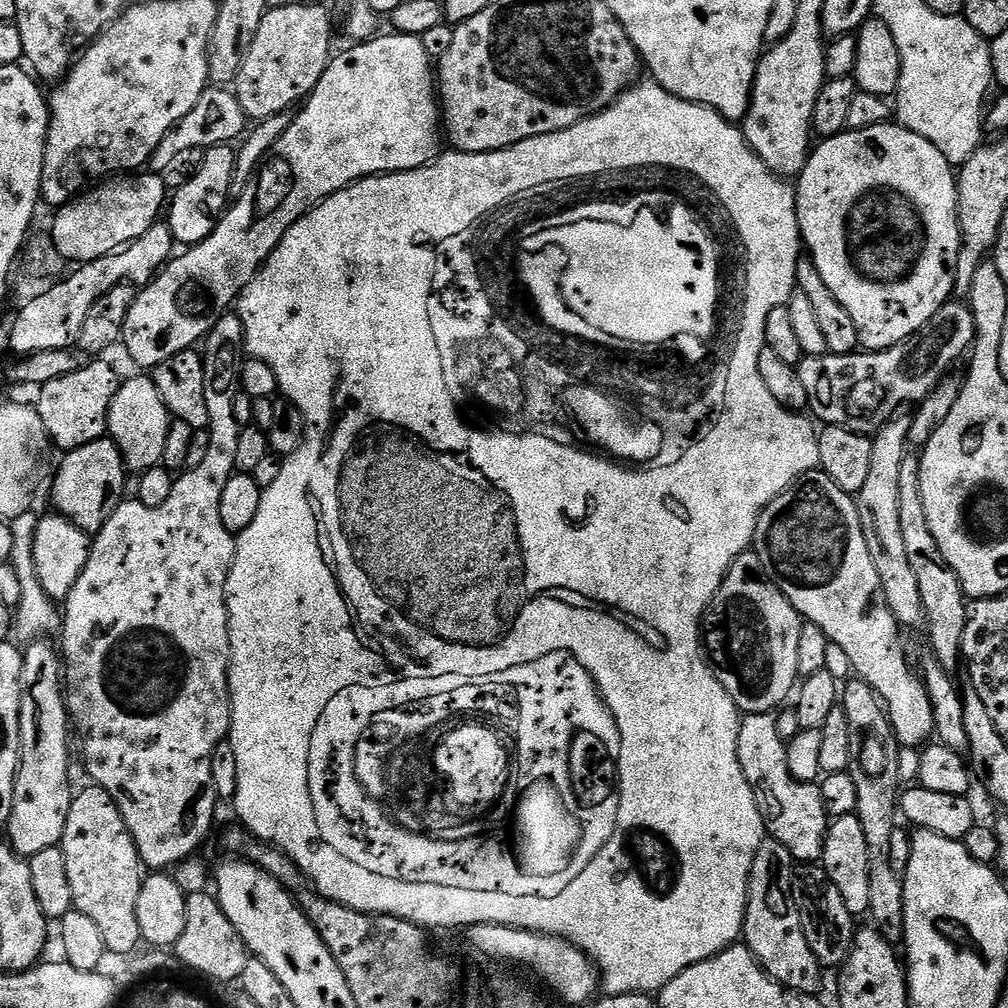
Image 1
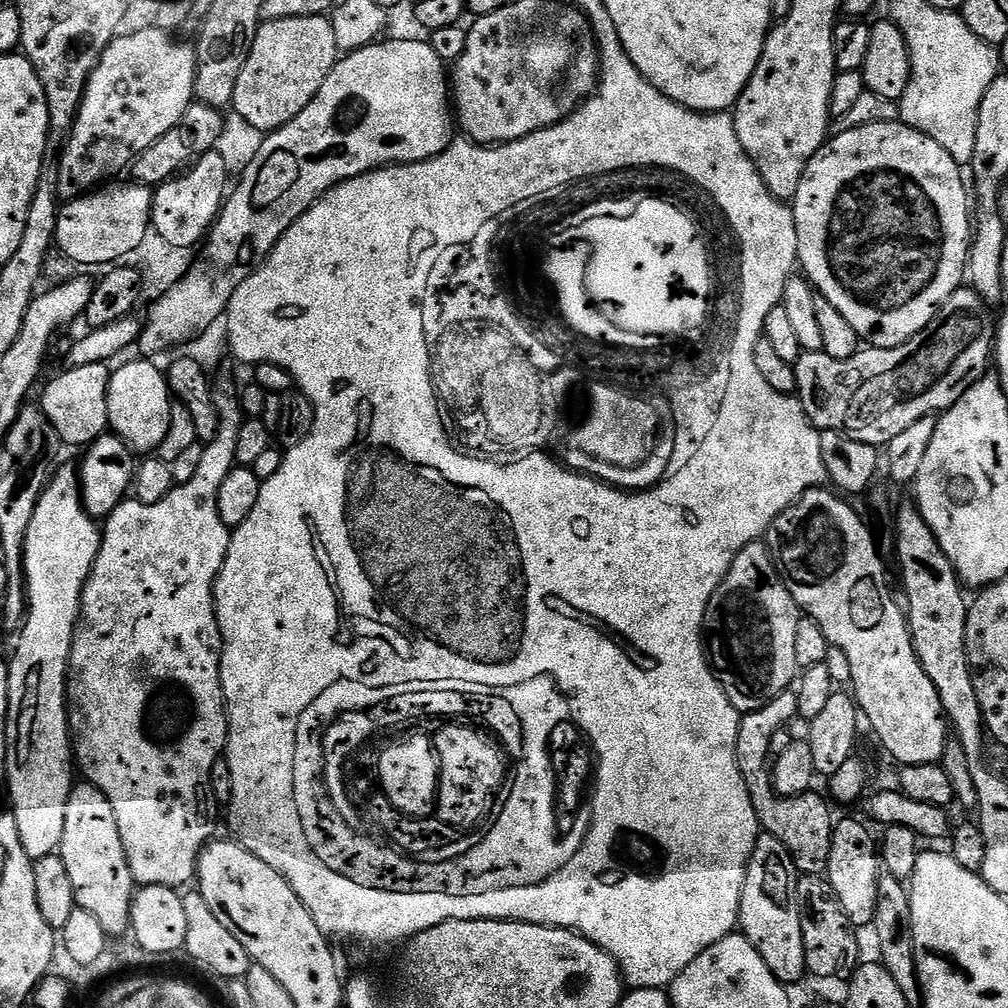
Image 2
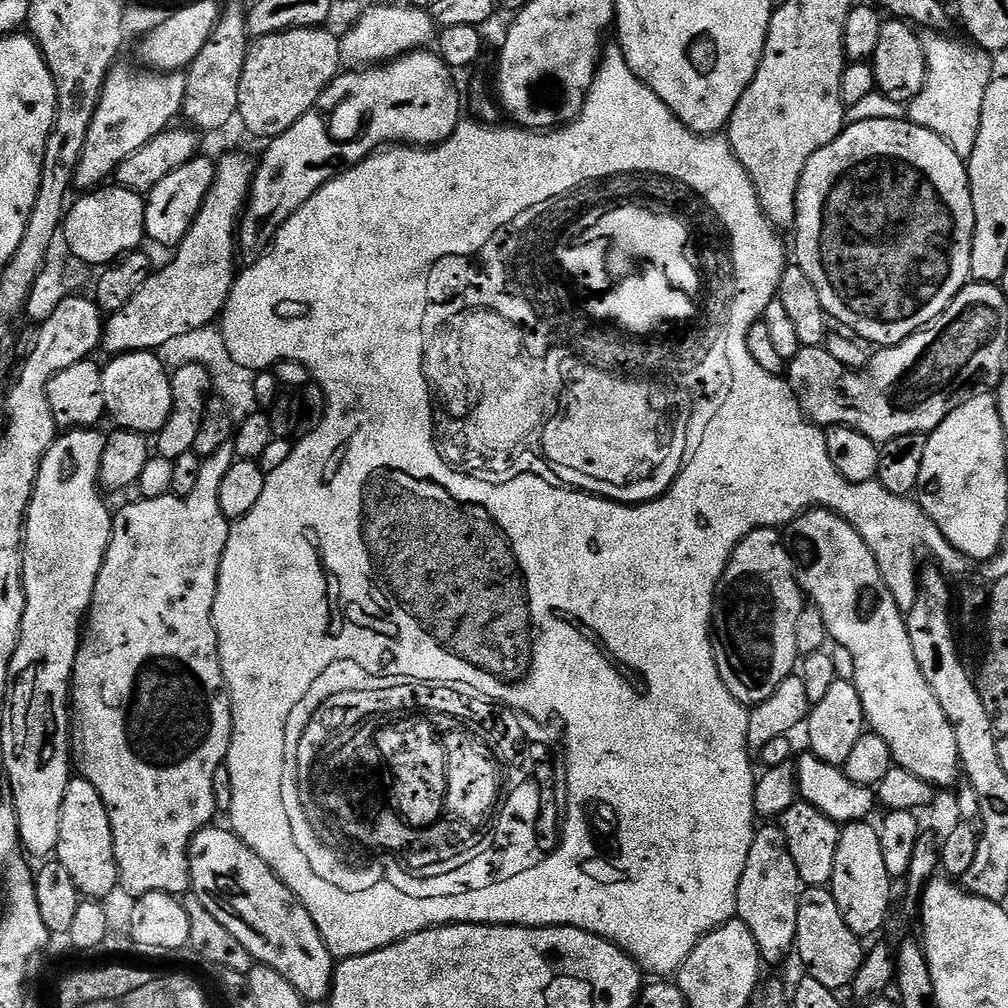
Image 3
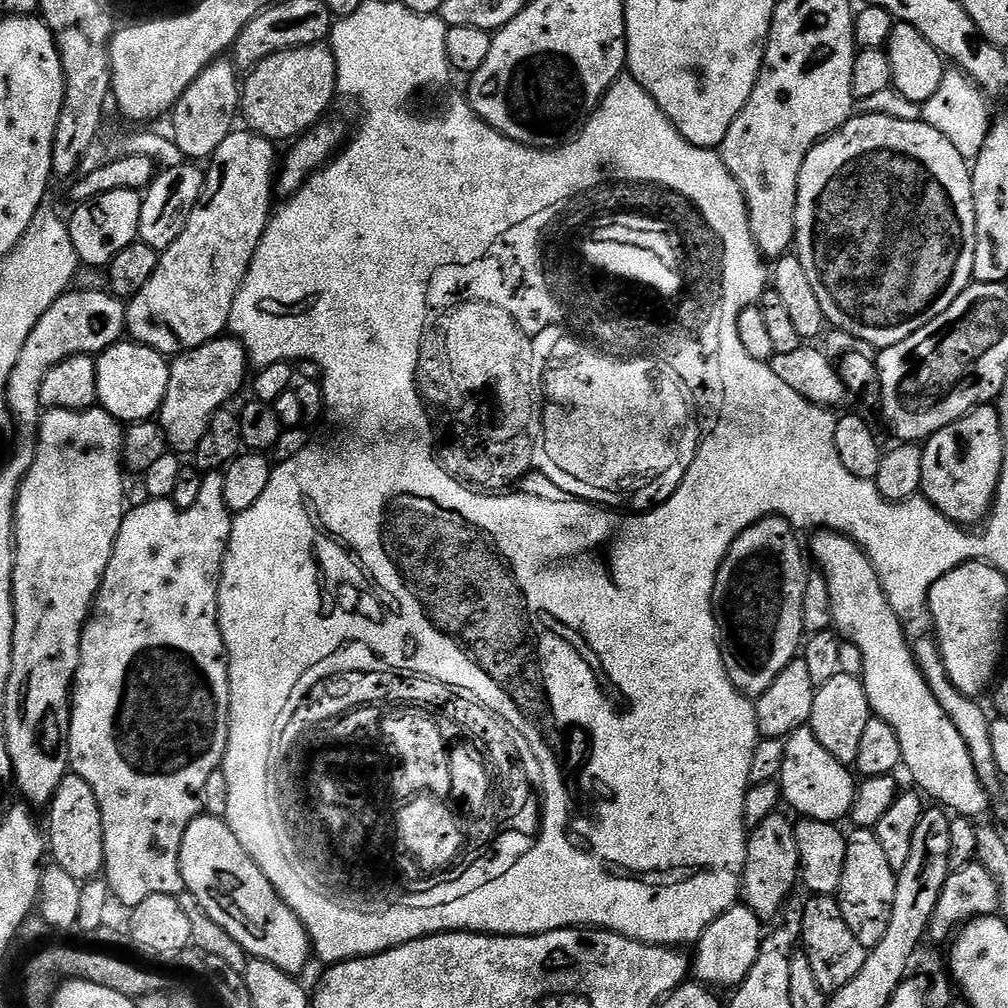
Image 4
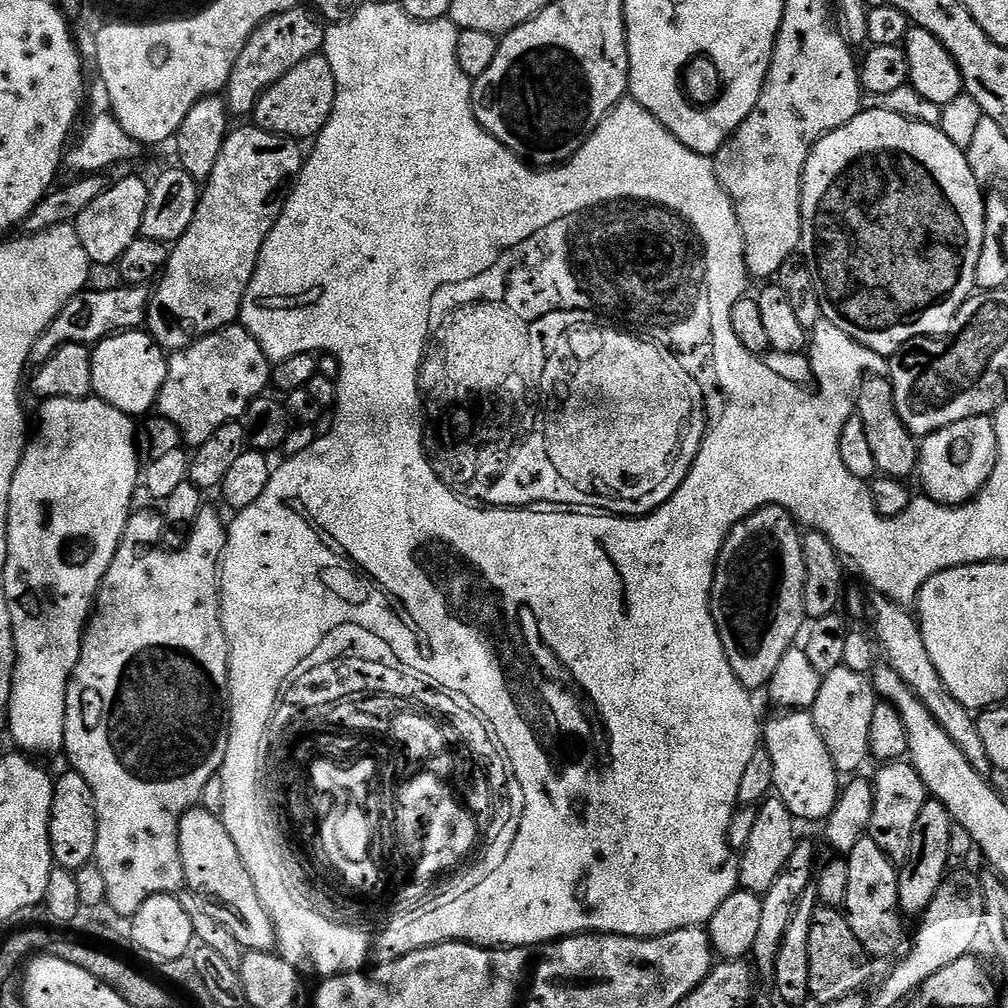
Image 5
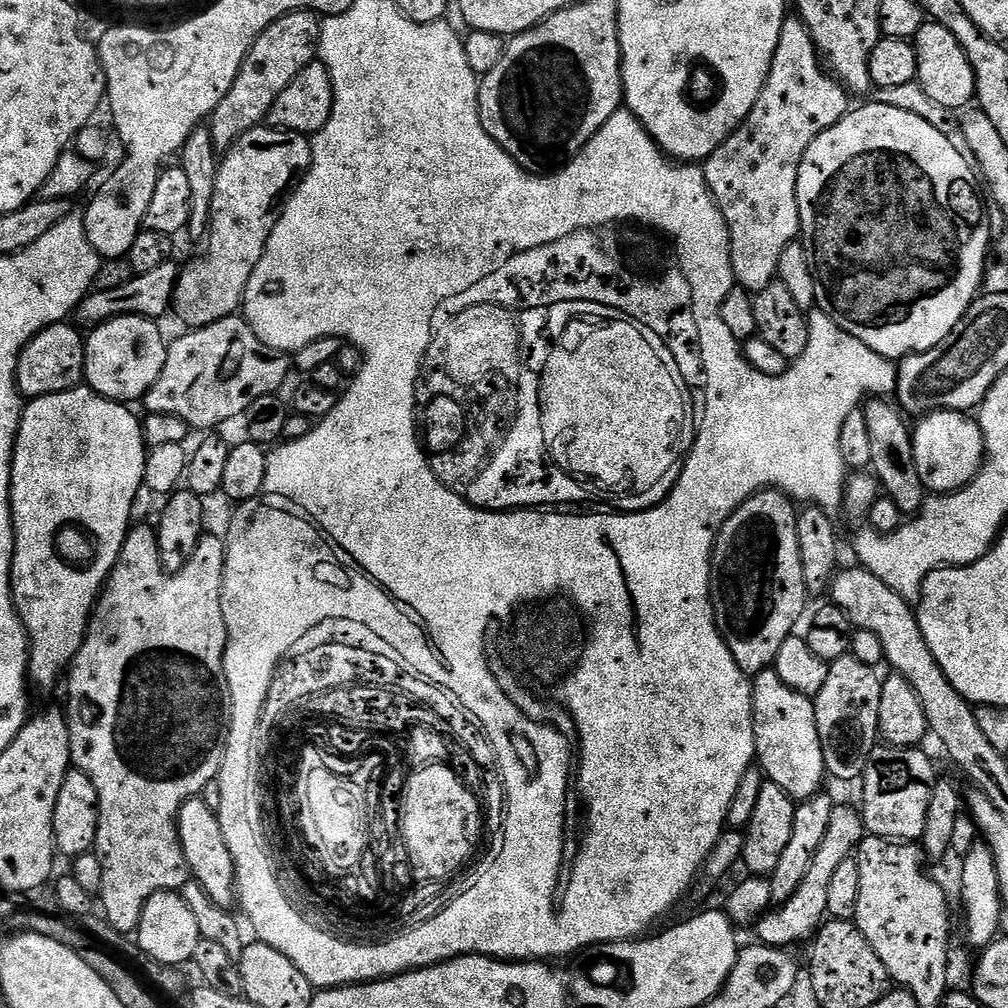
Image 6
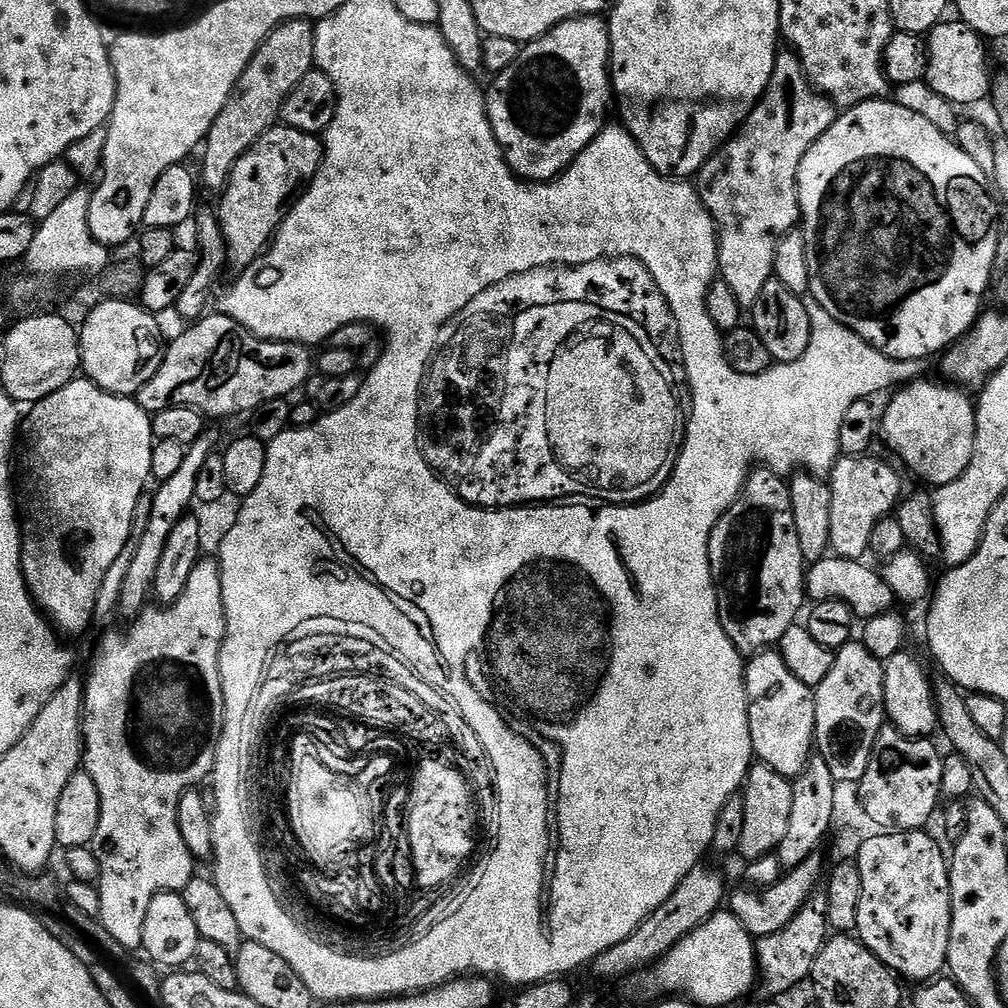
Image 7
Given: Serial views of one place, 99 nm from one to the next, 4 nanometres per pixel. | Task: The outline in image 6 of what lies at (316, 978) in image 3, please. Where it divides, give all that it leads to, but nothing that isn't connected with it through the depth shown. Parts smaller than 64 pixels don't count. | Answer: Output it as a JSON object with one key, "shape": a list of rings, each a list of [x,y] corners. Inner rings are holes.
{"shape":[[[193,798],[181,806],[176,825],[180,831],[182,850],[186,854],[191,879],[197,880],[202,890],[206,890],[206,894],[218,902],[218,906],[231,909],[236,900],[236,875],[217,809],[206,806],[203,798]]]}

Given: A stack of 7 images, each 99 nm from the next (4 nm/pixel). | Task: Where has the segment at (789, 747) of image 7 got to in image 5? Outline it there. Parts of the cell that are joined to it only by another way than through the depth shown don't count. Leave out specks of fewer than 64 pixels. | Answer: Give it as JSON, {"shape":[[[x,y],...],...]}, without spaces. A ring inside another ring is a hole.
{"shape":[[[788,710],[776,715],[780,716],[774,717],[769,724],[767,721],[762,728],[762,744],[768,749],[773,762],[772,787],[775,795],[797,821],[823,822],[840,797],[841,773],[837,772],[834,758],[830,758],[830,750],[826,750],[826,742],[822,742],[818,734],[818,726],[814,726],[811,711]]]}

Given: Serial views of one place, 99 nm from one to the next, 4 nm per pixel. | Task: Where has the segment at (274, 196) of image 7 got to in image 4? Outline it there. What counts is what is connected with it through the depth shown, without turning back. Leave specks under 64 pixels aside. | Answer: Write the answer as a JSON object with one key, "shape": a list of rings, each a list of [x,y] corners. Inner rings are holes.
{"shape":[[[233,130],[210,158],[209,168],[204,172],[204,189],[186,222],[186,230],[178,234],[169,248],[159,253],[154,274],[150,275],[146,286],[126,304],[127,335],[135,343],[145,344],[166,358],[175,358],[181,352],[189,352],[211,340],[219,340],[228,332],[234,298],[250,270],[250,262],[262,242],[268,221],[274,215],[272,188],[274,192],[278,180],[277,145],[257,132],[240,131]]]}

